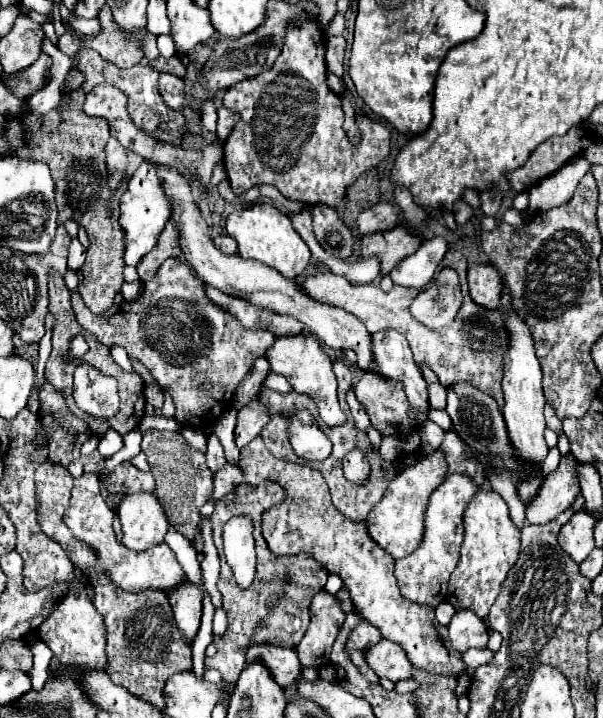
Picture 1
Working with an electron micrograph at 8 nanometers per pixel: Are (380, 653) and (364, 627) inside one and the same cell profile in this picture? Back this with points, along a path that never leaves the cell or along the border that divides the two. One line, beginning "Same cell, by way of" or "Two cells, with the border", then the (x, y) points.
Two cells, with the border (380, 678), (369, 666), (369, 663), (366, 663), (366, 653), (369, 651), (369, 648), (380, 643), (383, 638)

